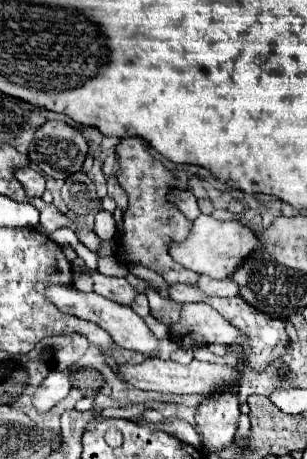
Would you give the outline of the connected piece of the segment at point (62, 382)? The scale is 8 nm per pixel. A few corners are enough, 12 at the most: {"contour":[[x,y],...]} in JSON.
{"contour":[[52,371],[34,391],[34,403],[48,409],[72,389],[68,371]]}

